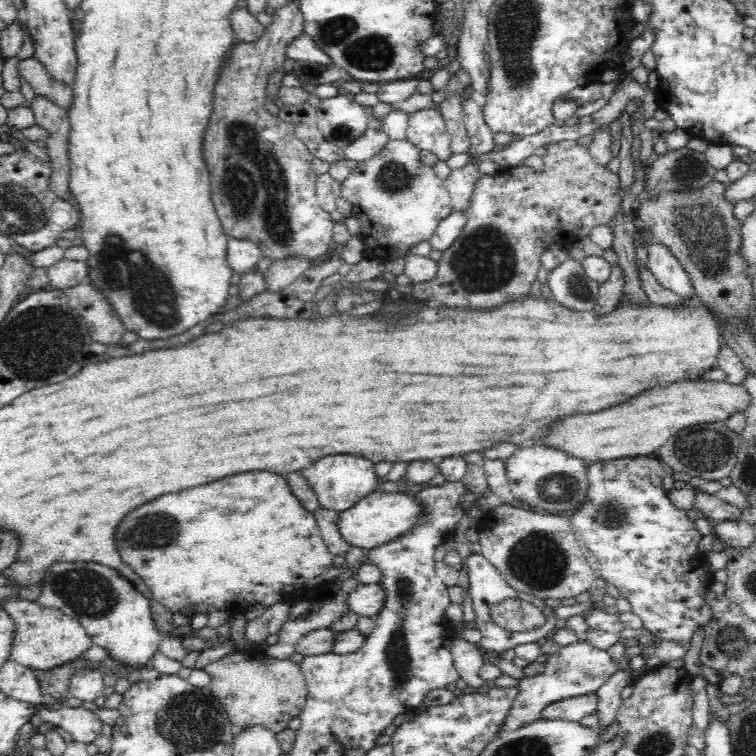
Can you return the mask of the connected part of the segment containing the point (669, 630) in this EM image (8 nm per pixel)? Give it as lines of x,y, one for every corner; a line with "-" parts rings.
646,456
623,457
589,463
587,468
588,492
582,505
569,516
580,545
582,556
588,561
596,576
616,587
631,604
643,627
656,640
674,640
684,643
688,650
694,630
704,628
712,618
705,593
713,584
704,553
698,551
703,533
691,522
686,511
678,509
662,488
662,479
671,474
662,461

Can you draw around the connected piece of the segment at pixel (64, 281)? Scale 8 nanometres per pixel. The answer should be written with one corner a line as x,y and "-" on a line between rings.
63,258
46,268
50,287
63,291
77,284
90,283
87,262

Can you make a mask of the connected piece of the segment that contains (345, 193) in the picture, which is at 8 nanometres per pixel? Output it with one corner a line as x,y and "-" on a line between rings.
407,138
389,139
376,156
352,169
344,182
341,182
341,196
353,206
351,216
360,223
358,236
365,246
364,257
377,258
383,262
386,259
403,258
410,253
412,246
423,240
428,241
440,221
454,209
445,180
437,177
432,167
421,161
420,151

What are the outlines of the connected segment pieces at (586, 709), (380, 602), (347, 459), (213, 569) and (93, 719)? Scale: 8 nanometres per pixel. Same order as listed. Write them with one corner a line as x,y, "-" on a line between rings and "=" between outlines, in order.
589,692
582,696
559,700
542,710
544,720
569,720
579,723
584,716
597,710
599,698
597,692
=
361,584
349,594
346,604
350,611
374,618
384,608
384,598
386,594
380,584
=
324,456
320,460
316,460
314,464
306,466
302,470
304,478
308,480
310,487
318,495
320,507
344,512
348,508
352,508
354,504
358,504
359,500
366,498
370,492
377,490
378,476
375,463
358,456
=
244,472
244,474
234,474
234,476
226,476
222,480
198,486
198,488
190,488
184,492
176,492
176,494
168,494
168,496
160,496
156,500
152,500
150,504
144,504
142,508
132,510
118,526
114,542
118,547
118,553
122,557
122,562
126,566
132,568
135,574
138,574
140,586
147,594
166,606
172,613
180,613
187,617
193,617
198,613
210,614
216,610
226,610
231,615
237,611
245,611
251,609
255,604
264,604
264,606
272,606
277,602
284,600
287,595
292,594
295,587
302,587
314,578
321,576
333,564
333,556
328,551
326,543
321,537
315,514
302,508
300,500
290,492
288,482
282,476
276,476
272,472
=
63,706
58,710
51,710
48,708
41,708
36,710
36,714
34,714
33,720
39,719
41,721
50,722
56,727
63,728
68,732
68,734
72,735
74,741
80,741
86,744
92,744
100,734
102,734
102,721
94,712
89,709
84,709
81,707
68,707

